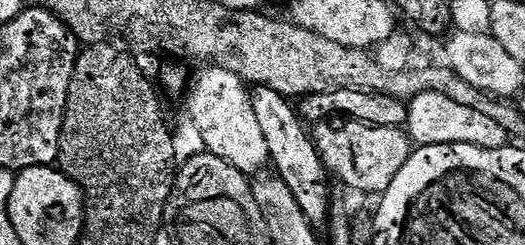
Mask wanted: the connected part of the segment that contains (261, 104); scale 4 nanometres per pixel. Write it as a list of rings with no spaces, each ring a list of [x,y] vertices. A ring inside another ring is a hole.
[[[257,85],[251,90],[251,95],[254,115],[258,115],[258,124],[262,126],[271,164],[276,164],[275,172],[284,180],[286,187],[290,187],[294,199],[298,199],[298,207],[302,207],[313,226],[323,226],[330,217],[327,189],[330,173],[316,149],[313,134],[304,130],[305,122],[294,108],[293,102],[278,91],[270,91],[270,87]]]

